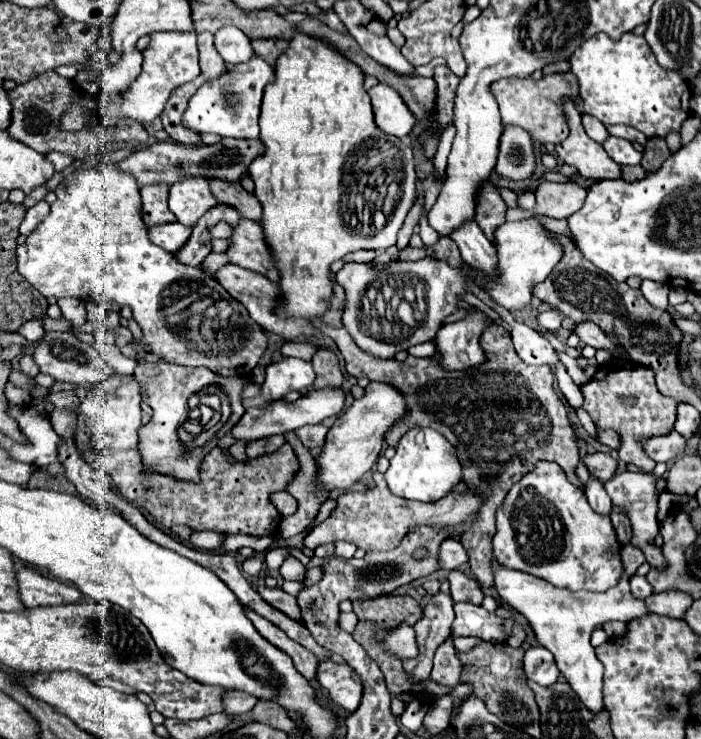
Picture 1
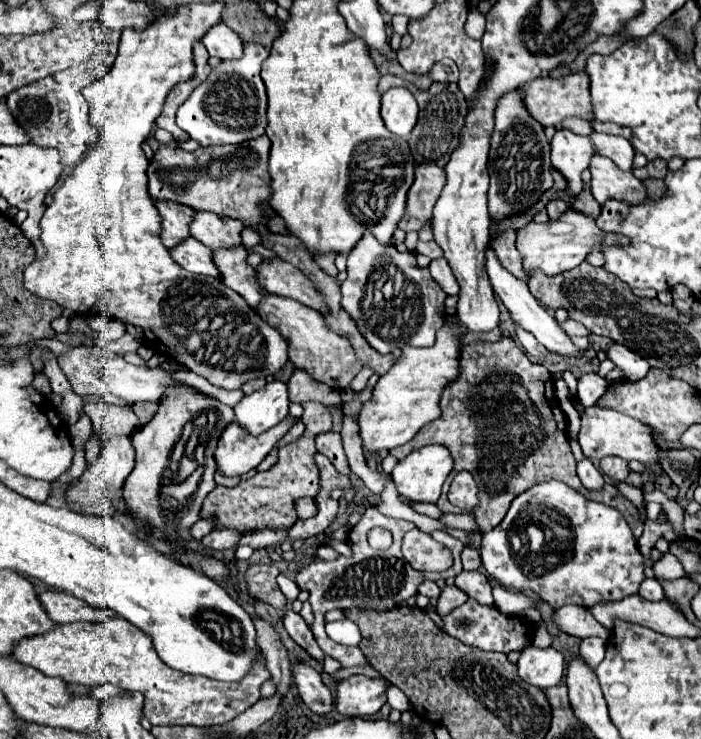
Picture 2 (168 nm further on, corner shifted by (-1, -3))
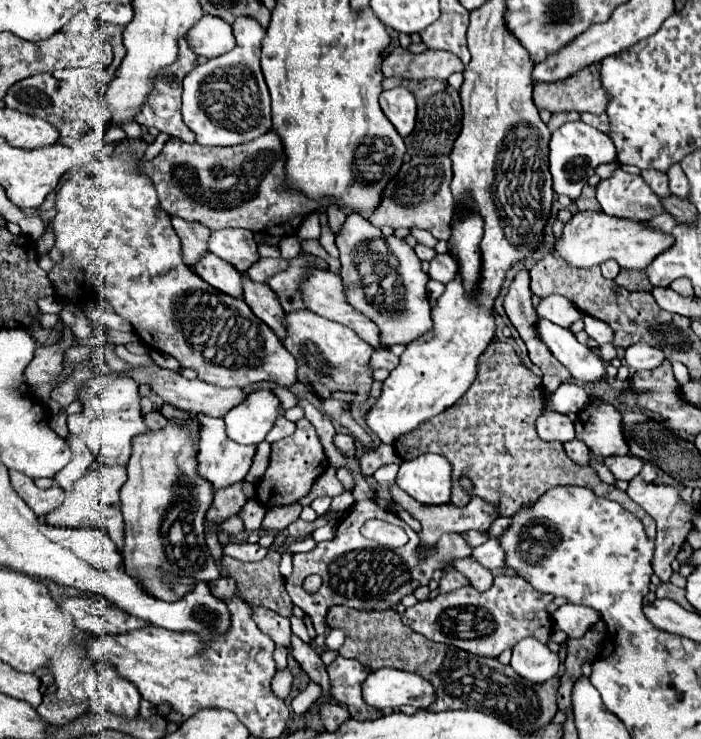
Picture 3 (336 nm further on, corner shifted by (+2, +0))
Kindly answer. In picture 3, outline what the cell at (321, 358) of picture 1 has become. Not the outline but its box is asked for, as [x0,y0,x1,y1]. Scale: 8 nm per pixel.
[256,418,328,506]

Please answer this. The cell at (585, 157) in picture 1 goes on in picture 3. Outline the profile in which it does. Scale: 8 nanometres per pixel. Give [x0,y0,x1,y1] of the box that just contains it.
[596,170,666,220]

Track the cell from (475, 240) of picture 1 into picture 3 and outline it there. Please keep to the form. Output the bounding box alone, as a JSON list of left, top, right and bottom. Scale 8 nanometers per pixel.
[538,318,608,382]

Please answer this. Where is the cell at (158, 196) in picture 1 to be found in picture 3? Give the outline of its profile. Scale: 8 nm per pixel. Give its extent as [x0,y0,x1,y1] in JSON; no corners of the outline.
[172,218,210,268]

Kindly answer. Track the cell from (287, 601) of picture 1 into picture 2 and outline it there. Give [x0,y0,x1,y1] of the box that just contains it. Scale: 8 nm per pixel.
[283,609,323,661]

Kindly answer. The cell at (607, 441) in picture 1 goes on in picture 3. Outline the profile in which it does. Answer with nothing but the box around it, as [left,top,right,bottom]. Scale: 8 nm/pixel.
[576,402,628,456]

